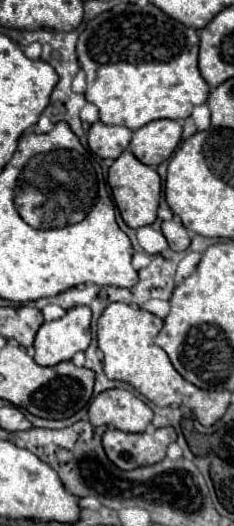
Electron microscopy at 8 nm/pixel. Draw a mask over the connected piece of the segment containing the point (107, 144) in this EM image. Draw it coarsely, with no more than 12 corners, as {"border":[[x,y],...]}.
{"border":[[96,121],[88,147],[102,159],[116,159],[130,145],[128,127]]}

